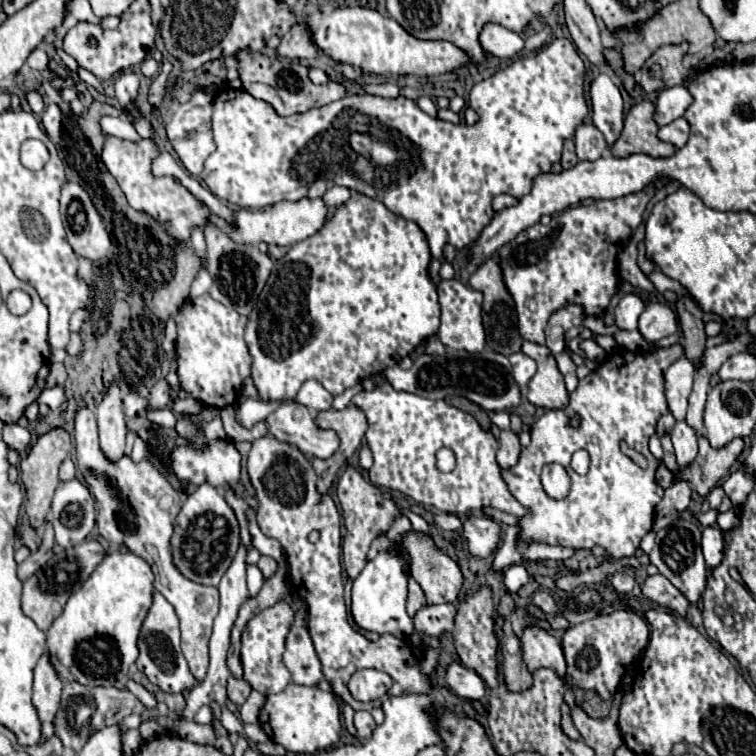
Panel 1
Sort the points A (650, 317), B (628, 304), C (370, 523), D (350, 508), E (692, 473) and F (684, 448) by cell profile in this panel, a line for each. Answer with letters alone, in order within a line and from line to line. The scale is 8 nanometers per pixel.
A
B
C D
E
F

